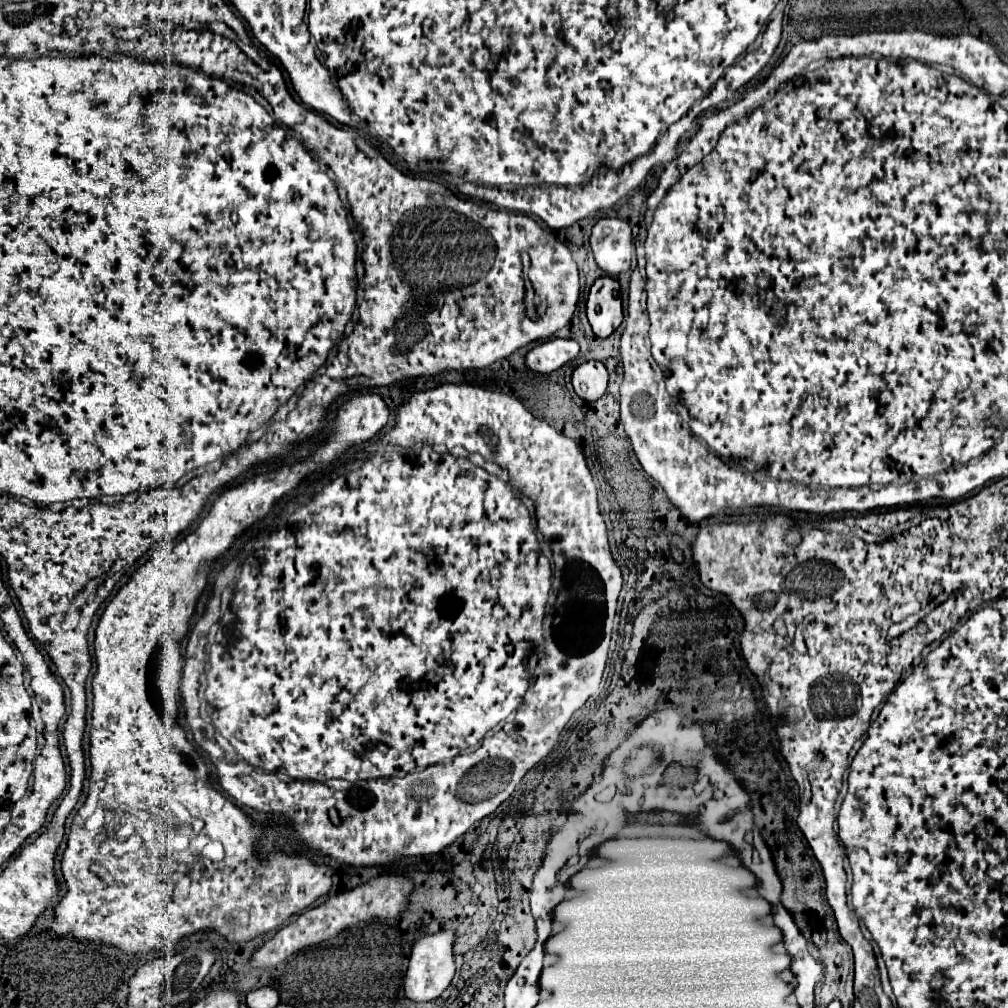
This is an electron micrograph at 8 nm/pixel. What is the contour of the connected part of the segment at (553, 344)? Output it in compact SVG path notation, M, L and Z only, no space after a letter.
M550 338L542 344L534 346L526 354L526 366L540 374L550 374L552 370L558 370L566 362L574 360L580 346L572 338Z

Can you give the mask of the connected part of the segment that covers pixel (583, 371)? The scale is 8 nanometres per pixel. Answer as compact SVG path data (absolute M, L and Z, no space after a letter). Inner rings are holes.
M590 360L590 362L580 364L572 372L574 392L584 402L596 402L606 392L606 384L608 384L608 372L602 362Z

